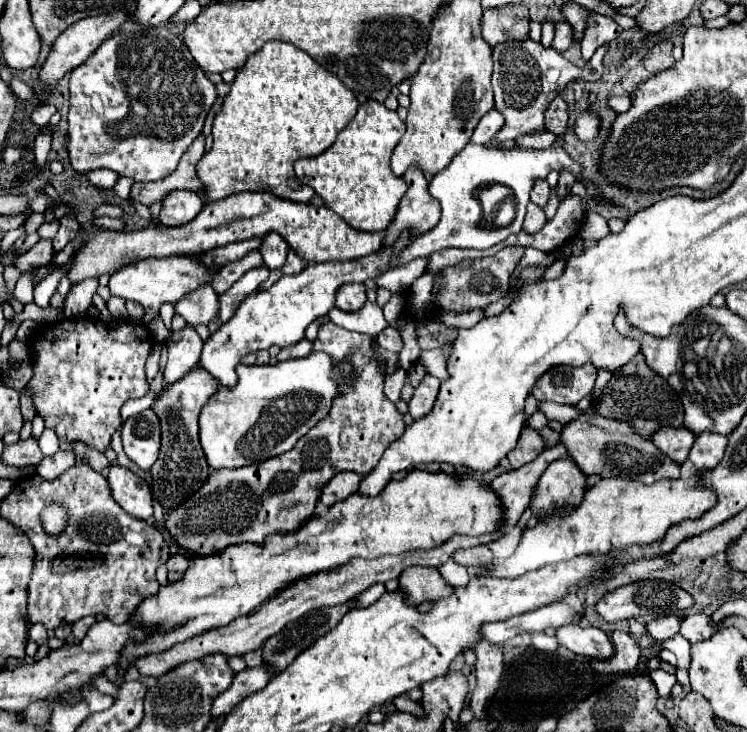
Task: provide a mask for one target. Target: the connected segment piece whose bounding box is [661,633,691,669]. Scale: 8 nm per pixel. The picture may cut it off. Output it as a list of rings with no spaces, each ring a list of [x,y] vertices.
[[[677,633],[675,637],[663,641],[661,645],[663,645],[663,649],[669,649],[671,653],[675,653],[677,667],[683,667],[683,669],[689,667],[689,649],[691,649],[691,643],[683,635]]]

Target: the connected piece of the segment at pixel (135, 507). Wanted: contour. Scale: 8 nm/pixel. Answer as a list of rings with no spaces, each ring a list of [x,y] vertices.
[[[111,465],[107,481],[115,501],[129,515],[143,521],[153,517],[153,497],[149,495],[149,485],[145,483],[145,479],[141,479],[137,473],[133,473],[127,467]]]

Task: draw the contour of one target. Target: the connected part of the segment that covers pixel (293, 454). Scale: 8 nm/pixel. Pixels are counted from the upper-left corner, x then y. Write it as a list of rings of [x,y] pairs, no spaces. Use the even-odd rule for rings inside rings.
[[[331,321],[323,323],[313,351],[325,351],[335,359],[353,355],[353,365],[359,375],[351,389],[349,385],[345,387],[333,401],[331,413],[303,435],[295,443],[295,449],[257,465],[221,469],[211,475],[191,499],[171,511],[165,521],[169,535],[189,553],[203,557],[219,553],[231,543],[257,543],[267,535],[299,529],[301,523],[313,515],[321,489],[339,471],[367,475],[379,463],[387,445],[405,431],[403,415],[383,393],[383,375],[379,373],[379,365],[375,365],[371,347],[371,335],[347,331]]]

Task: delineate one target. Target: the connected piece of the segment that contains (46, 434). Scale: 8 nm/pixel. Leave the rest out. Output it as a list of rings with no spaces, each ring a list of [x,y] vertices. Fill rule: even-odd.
[[[43,431],[41,439],[39,439],[39,449],[43,455],[53,455],[59,449],[59,439],[57,439],[55,431]]]

